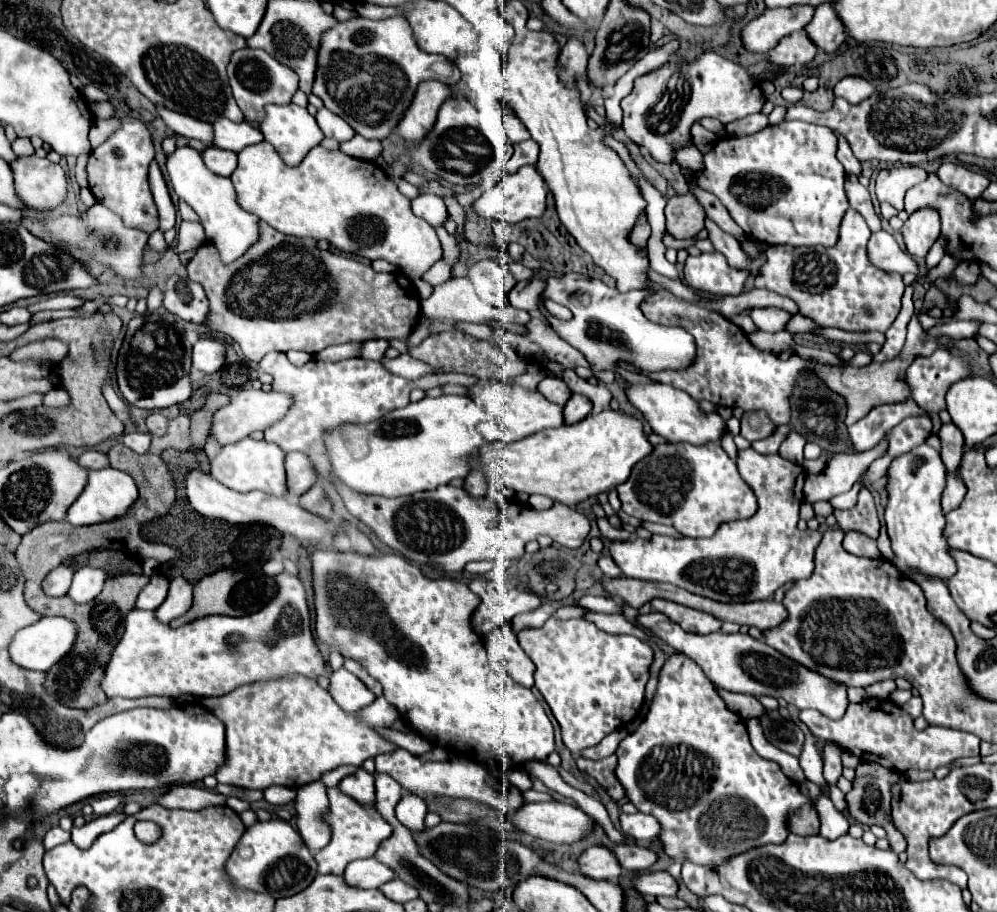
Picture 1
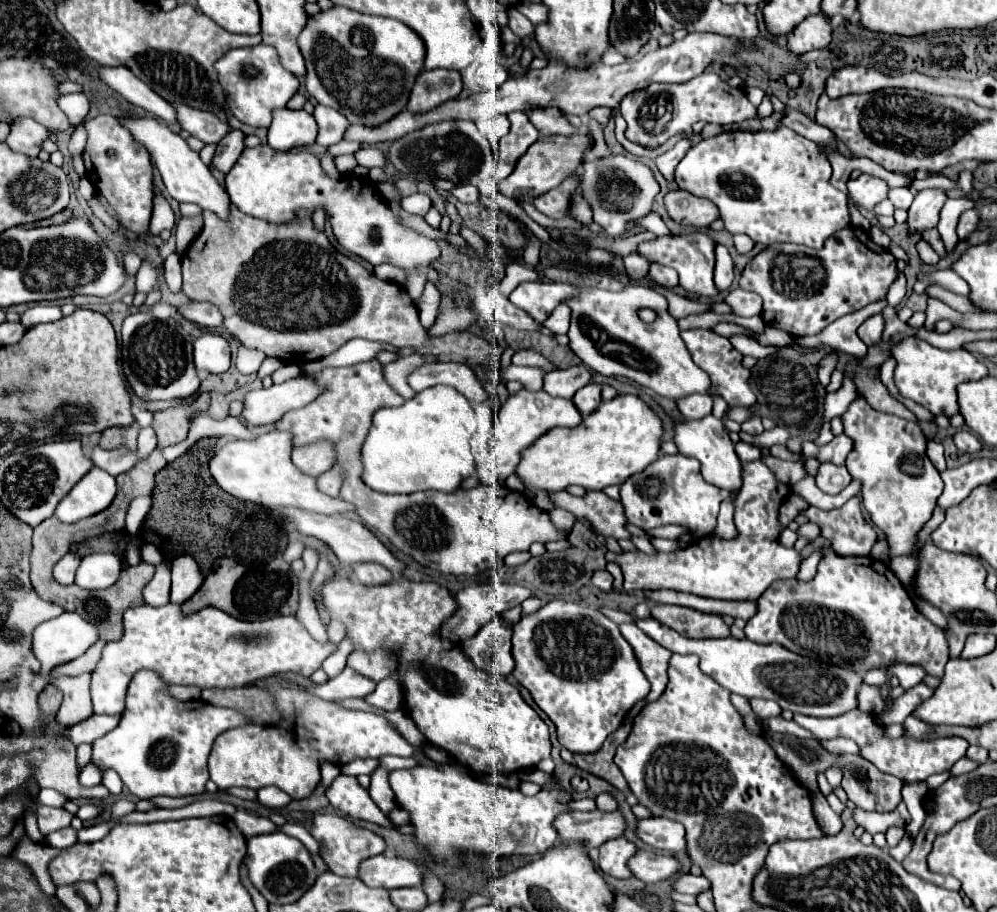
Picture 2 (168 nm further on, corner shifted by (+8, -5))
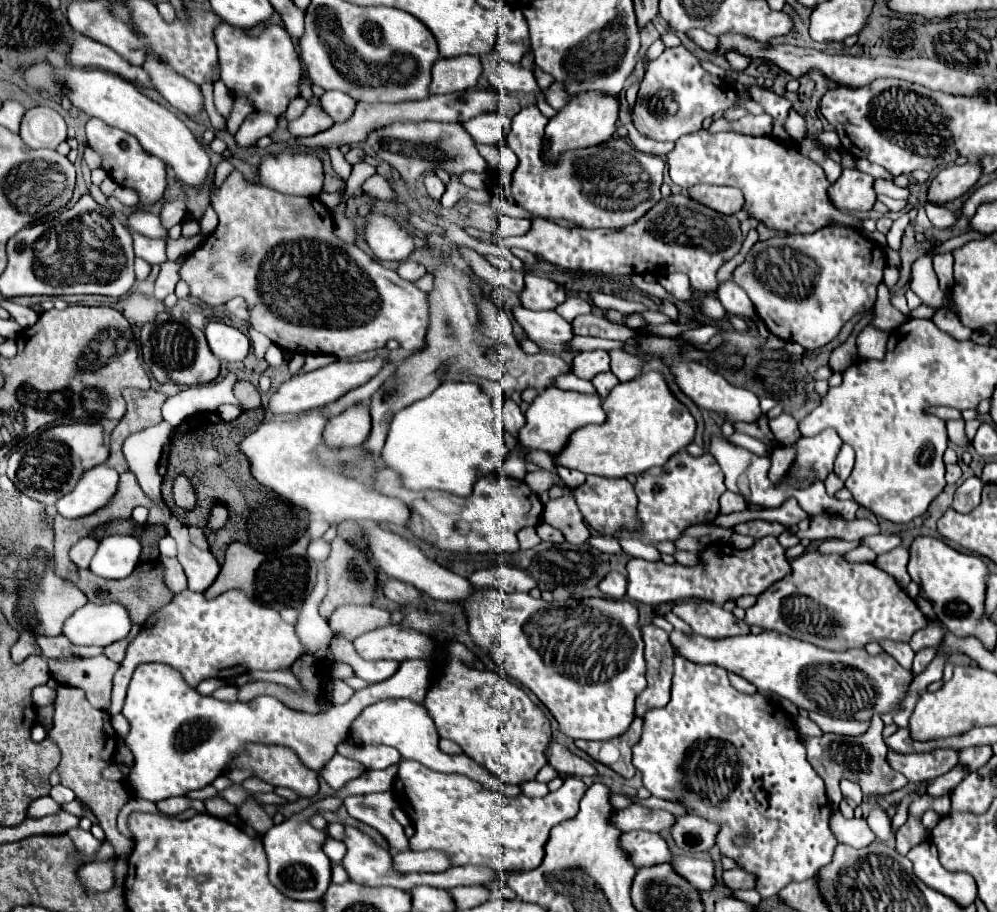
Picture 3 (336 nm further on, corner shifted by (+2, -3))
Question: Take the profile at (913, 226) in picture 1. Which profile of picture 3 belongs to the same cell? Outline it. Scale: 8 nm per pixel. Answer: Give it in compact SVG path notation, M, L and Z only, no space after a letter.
M979 158L969 160L963 166L947 166L943 168L931 182L929 188L929 202L933 204L943 204L947 200L953 200L961 194L965 194L979 178L981 178L981 162Z

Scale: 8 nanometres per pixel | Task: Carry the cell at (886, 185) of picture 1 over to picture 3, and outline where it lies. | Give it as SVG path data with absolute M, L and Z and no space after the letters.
M843 168L841 176L829 186L827 196L835 208L847 212L869 212L877 200L877 194L873 192L873 178L849 168Z

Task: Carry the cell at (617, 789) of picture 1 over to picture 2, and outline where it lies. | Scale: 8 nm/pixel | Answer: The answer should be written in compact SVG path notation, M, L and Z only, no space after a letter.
M631 718L625 720L625 724L615 730L607 740L605 740L605 746L599 750L599 752L593 752L593 754L573 754L569 750L561 750L561 758L593 776L599 776L603 780L607 780L611 786L615 786L617 790L625 790L627 788L627 782L621 774L621 770L615 766L613 762L613 756L615 756L615 750L617 746L629 736L629 730L631 730Z

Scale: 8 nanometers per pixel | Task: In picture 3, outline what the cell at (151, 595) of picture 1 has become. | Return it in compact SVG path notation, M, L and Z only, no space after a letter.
M161 558L161 562L165 564L165 584L167 588L173 592L173 594L179 594L187 588L187 578L185 578L185 572L179 564L177 558Z

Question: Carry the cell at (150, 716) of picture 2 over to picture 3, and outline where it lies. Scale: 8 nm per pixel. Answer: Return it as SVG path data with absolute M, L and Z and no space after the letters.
M403 660L399 670L391 678L371 684L365 690L357 690L347 704L331 706L327 712L309 714L287 708L273 696L259 696L251 702L221 702L211 696L201 696L197 690L185 684L185 680L177 670L165 664L141 664L133 674L123 706L123 714L127 716L131 730L125 738L119 740L121 744L127 744L135 756L135 764L129 772L129 784L133 786L135 794L151 802L159 802L171 796L185 796L191 790L201 790L207 784L211 784L219 774L227 770L233 758L239 756L251 742L287 746L299 756L299 760L307 768L319 772L325 766L325 762L335 754L337 744L347 738L353 720L365 706L385 698L411 698L415 702L421 702L427 694L427 688L431 686L431 680L433 680L433 664L429 660Z

